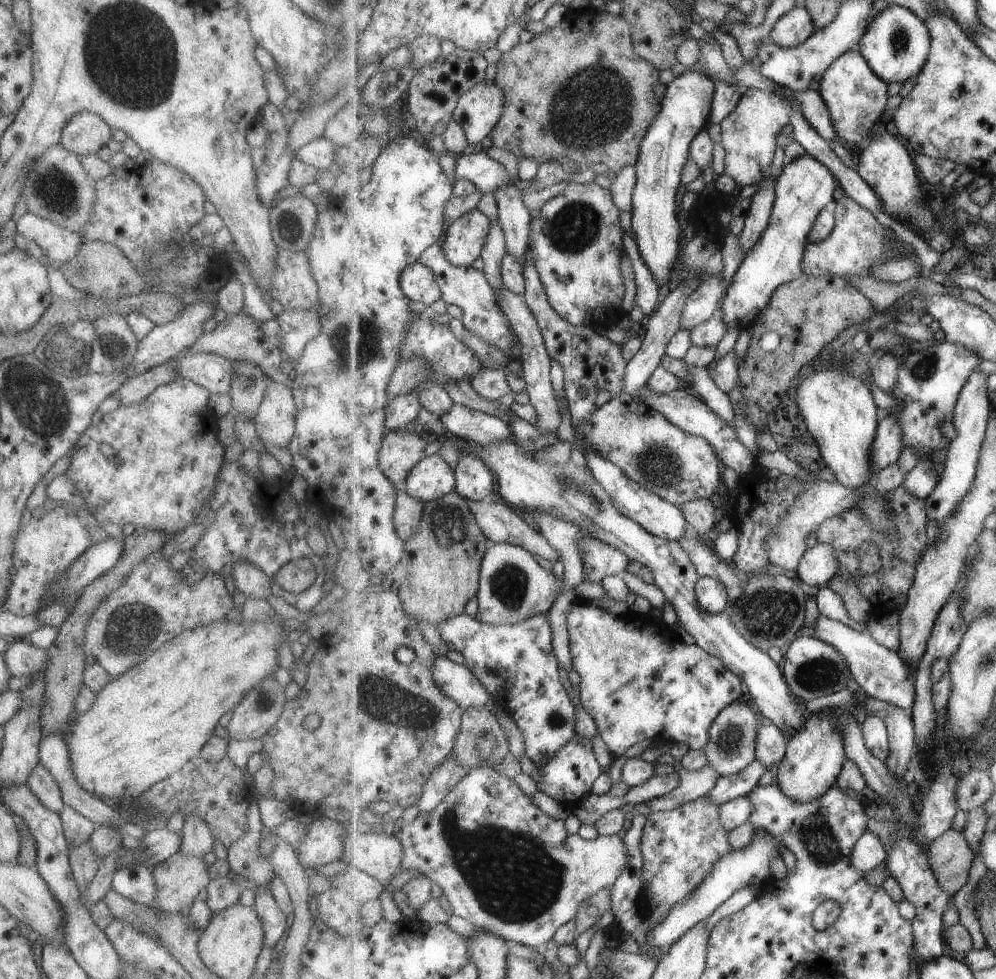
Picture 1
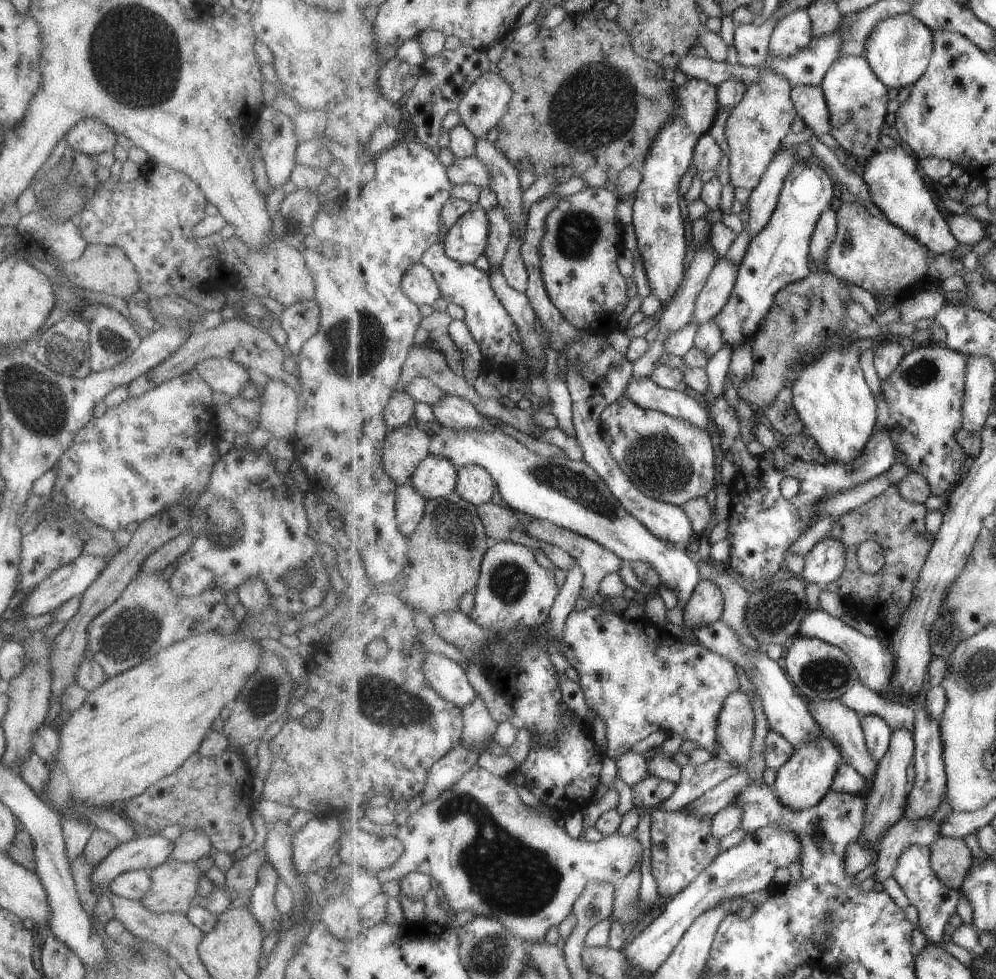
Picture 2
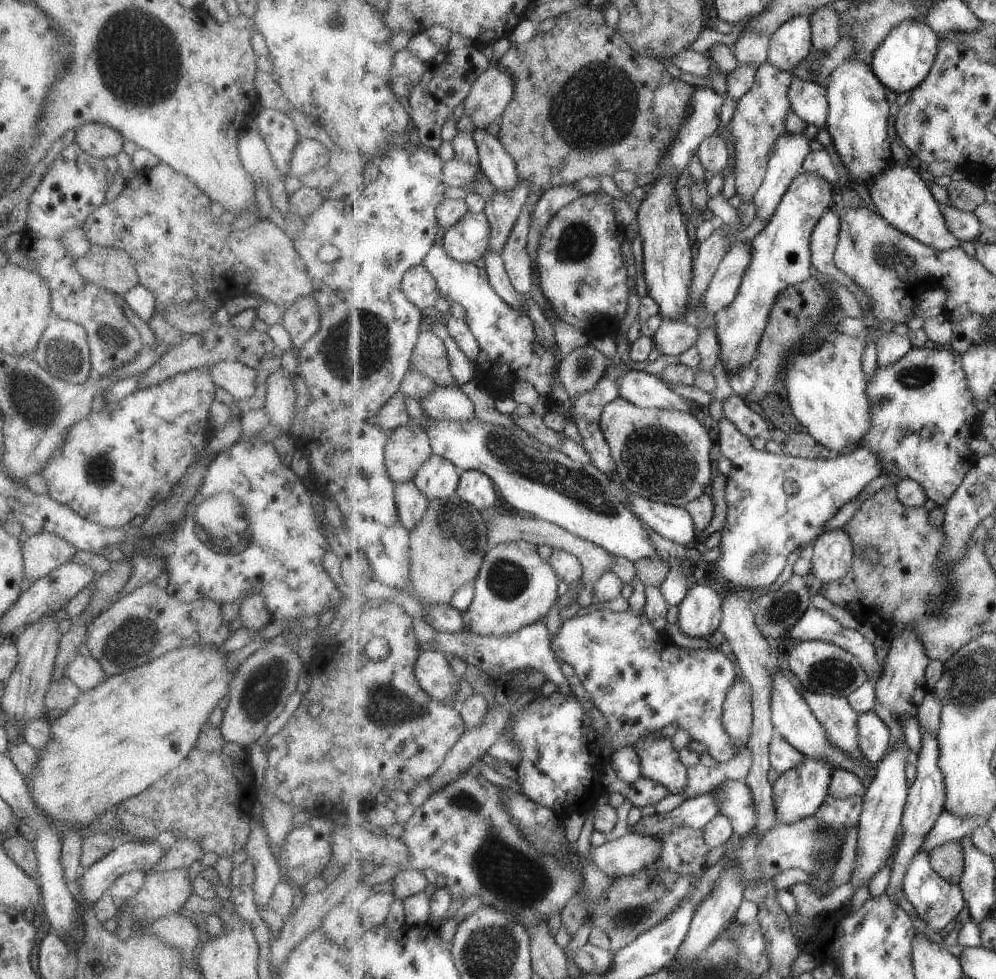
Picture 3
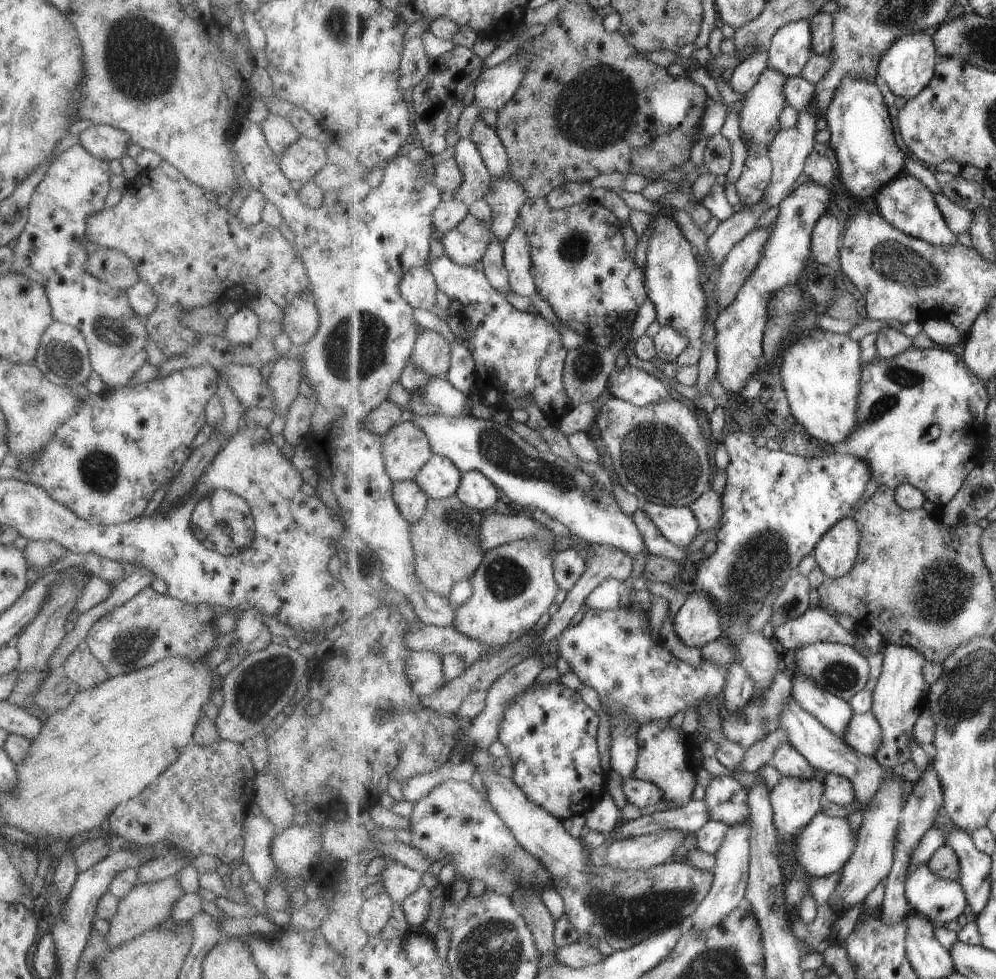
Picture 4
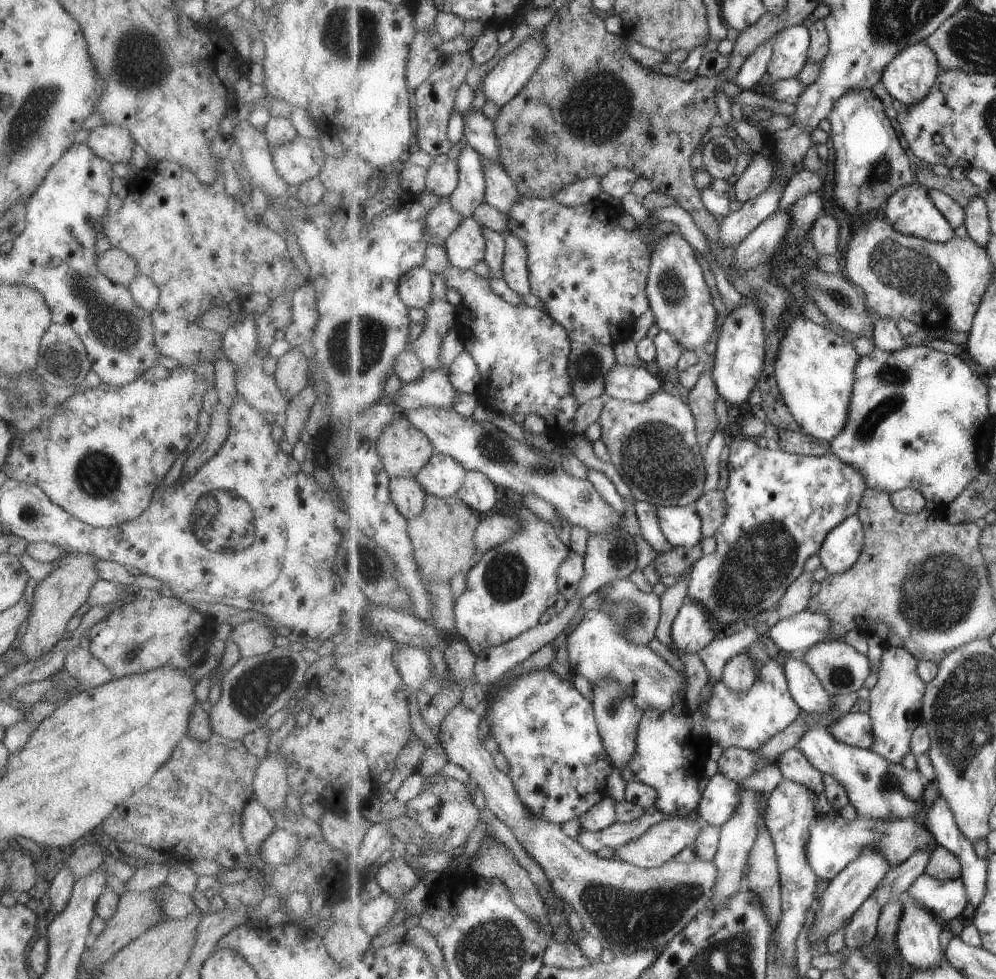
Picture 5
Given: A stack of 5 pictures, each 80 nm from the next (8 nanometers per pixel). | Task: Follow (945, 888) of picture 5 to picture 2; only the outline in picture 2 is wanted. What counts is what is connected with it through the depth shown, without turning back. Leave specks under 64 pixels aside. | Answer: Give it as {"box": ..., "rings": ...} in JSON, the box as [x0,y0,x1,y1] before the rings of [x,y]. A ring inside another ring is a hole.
{"box":[893,845,962,948],"rings":[[[912,845],[903,850],[903,854],[897,860],[893,877],[904,891],[909,903],[918,910],[916,926],[919,926],[920,932],[925,936],[925,947],[939,946],[939,948],[943,948],[945,946],[943,943],[945,928],[947,928],[947,924],[950,924],[953,914],[957,913],[962,892],[943,884],[932,868],[930,848],[920,845]]]}

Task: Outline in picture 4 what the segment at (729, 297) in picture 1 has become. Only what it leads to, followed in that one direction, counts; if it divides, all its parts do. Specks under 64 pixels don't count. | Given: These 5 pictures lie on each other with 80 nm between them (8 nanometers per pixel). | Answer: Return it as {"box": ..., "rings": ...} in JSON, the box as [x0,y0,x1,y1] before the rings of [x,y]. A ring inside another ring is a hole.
{"box":[714,180,830,394],"rings":[[[807,180],[797,186],[788,198],[781,202],[779,215],[773,225],[771,238],[763,248],[757,268],[739,292],[735,301],[720,309],[714,321],[719,366],[716,379],[726,392],[740,394],[753,378],[757,370],[762,369],[764,358],[764,337],[770,320],[769,305],[773,294],[789,284],[799,282],[799,275],[812,258],[812,235],[818,222],[827,214],[830,192],[826,186]]]}

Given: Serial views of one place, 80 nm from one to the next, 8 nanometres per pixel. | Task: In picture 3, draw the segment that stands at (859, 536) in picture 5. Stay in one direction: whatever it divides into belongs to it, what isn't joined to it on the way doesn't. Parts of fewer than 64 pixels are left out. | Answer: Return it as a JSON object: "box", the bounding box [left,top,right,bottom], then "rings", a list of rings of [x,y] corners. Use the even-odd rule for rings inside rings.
{"box":[811,528,853,583],"rings":[[[842,528],[824,532],[814,542],[811,574],[823,583],[844,578],[853,565],[853,544]]]}

